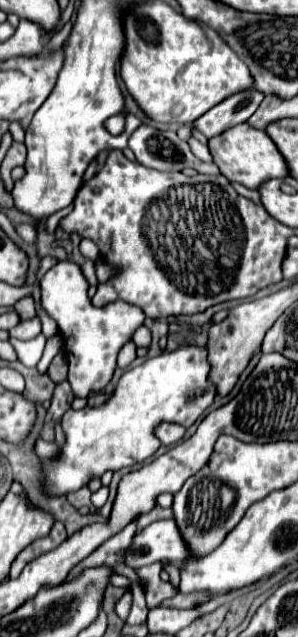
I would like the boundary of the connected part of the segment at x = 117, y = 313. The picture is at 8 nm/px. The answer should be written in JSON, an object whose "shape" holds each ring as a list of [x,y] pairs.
{"shape":[[[59,261],[41,279],[41,305],[57,321],[63,337],[63,351],[69,361],[71,389],[75,397],[87,397],[89,391],[101,391],[113,377],[119,349],[131,341],[135,329],[145,321],[139,307],[115,301],[105,307],[93,307],[87,297],[87,279],[75,261]]]}

